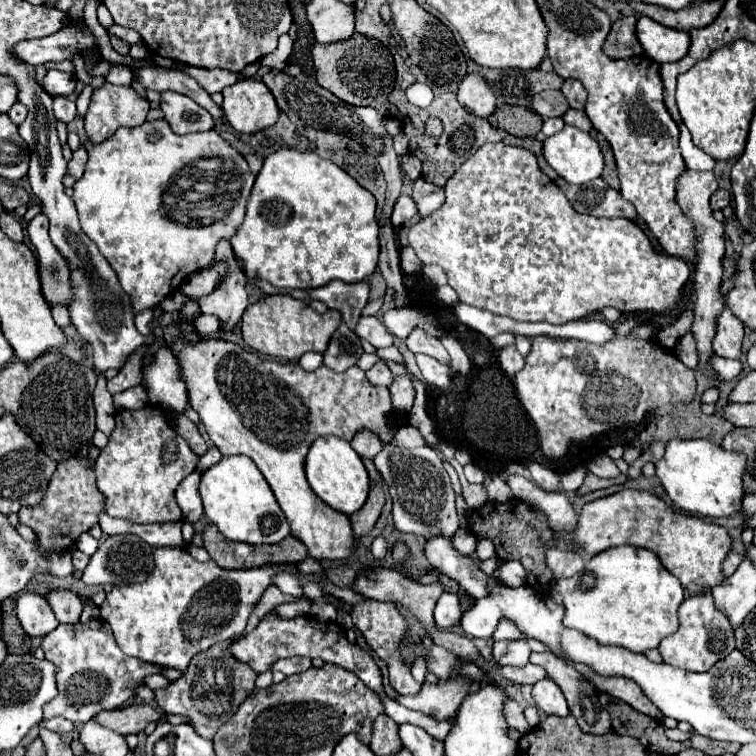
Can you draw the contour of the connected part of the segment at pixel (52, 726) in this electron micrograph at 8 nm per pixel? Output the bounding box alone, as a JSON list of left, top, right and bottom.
[44,717,76,735]

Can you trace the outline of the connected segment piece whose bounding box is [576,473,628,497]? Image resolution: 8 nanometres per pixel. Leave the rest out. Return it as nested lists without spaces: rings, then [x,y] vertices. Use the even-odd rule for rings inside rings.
[[[586,473],[586,479],[584,479],[582,487],[576,491],[576,495],[582,497],[582,495],[586,495],[586,493],[592,493],[592,491],[598,491],[598,489],[604,489],[604,487],[610,487],[610,485],[622,485],[622,483],[626,483],[626,481],[628,481],[626,475],[620,475],[620,477],[616,477],[616,479],[600,479],[600,477],[596,477],[594,473]]]

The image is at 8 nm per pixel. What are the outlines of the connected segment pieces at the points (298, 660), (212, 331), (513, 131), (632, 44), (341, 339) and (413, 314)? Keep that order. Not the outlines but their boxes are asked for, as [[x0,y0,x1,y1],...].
[[270,657,310,675],[194,315,220,335],[488,105,542,137],[604,17,642,59],[324,323,362,371],[384,307,424,339]]

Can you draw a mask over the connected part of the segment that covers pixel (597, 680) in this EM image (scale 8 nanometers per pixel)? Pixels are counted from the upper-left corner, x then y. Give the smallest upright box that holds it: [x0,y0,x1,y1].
[560,655,664,721]

